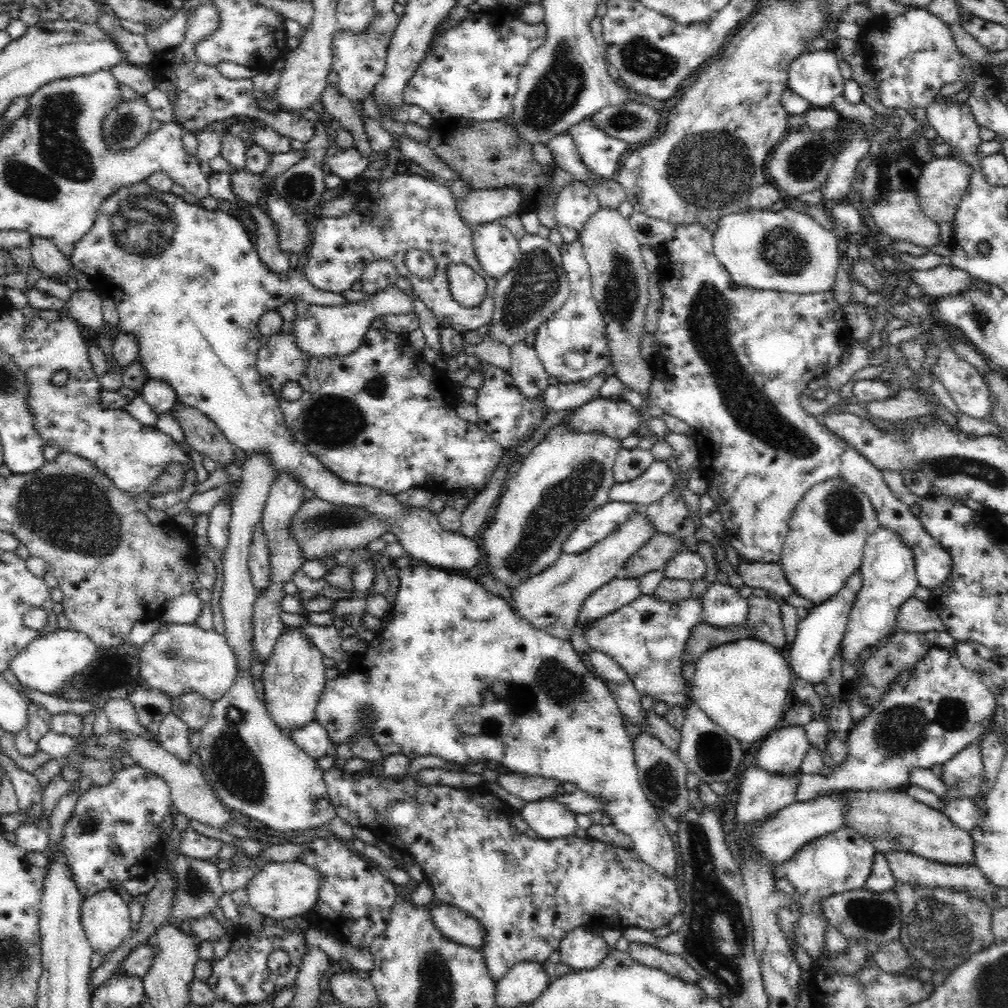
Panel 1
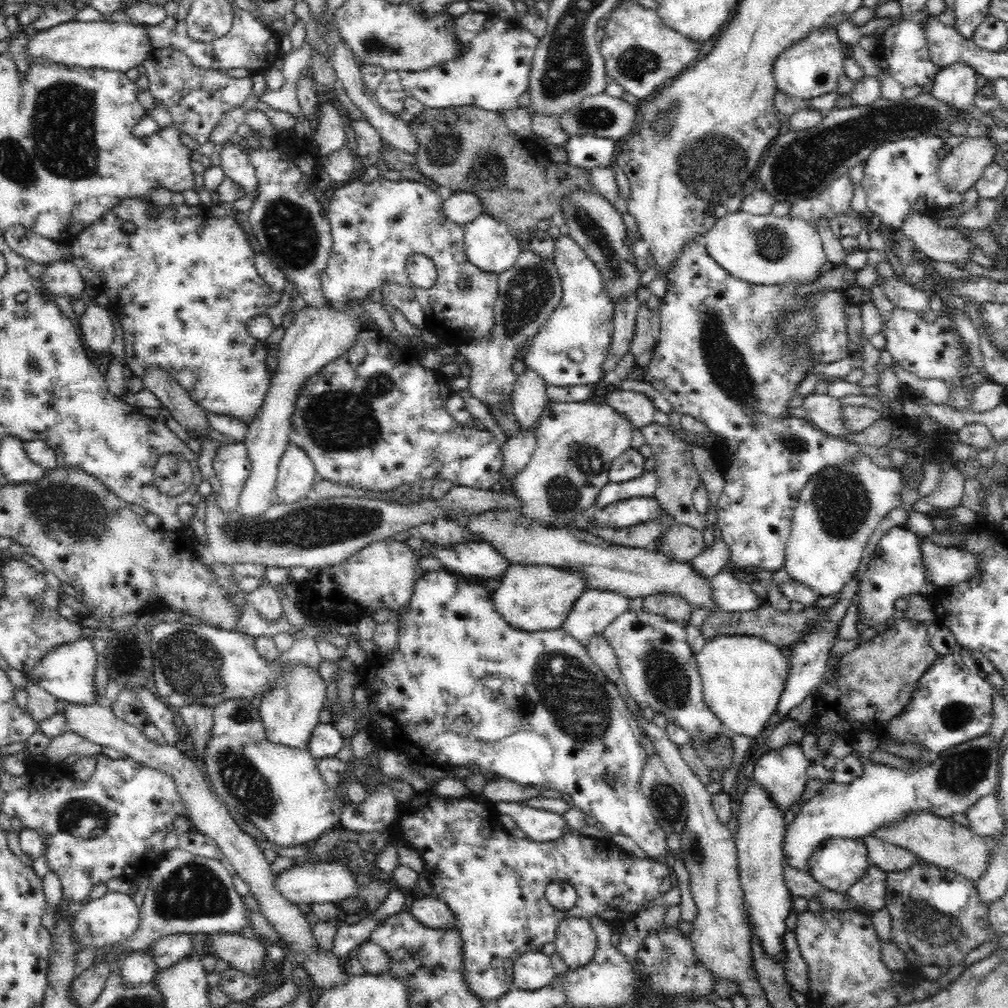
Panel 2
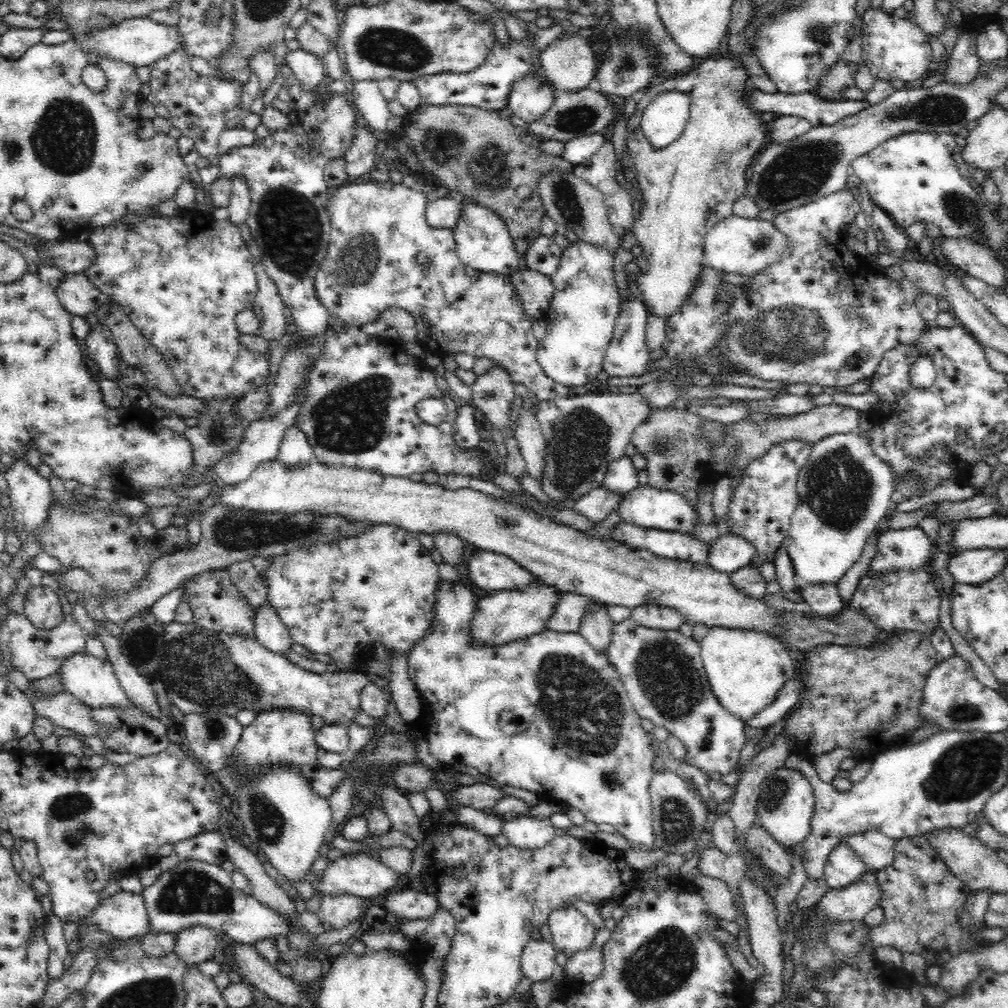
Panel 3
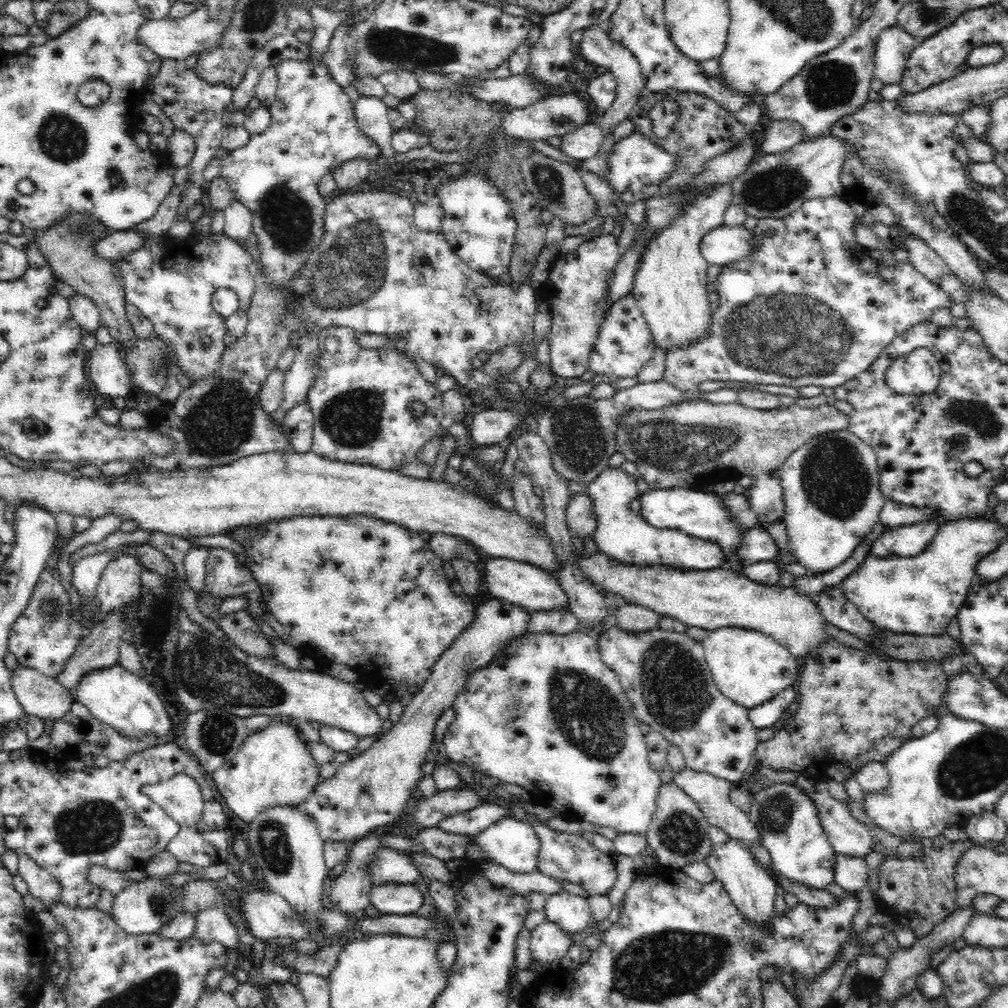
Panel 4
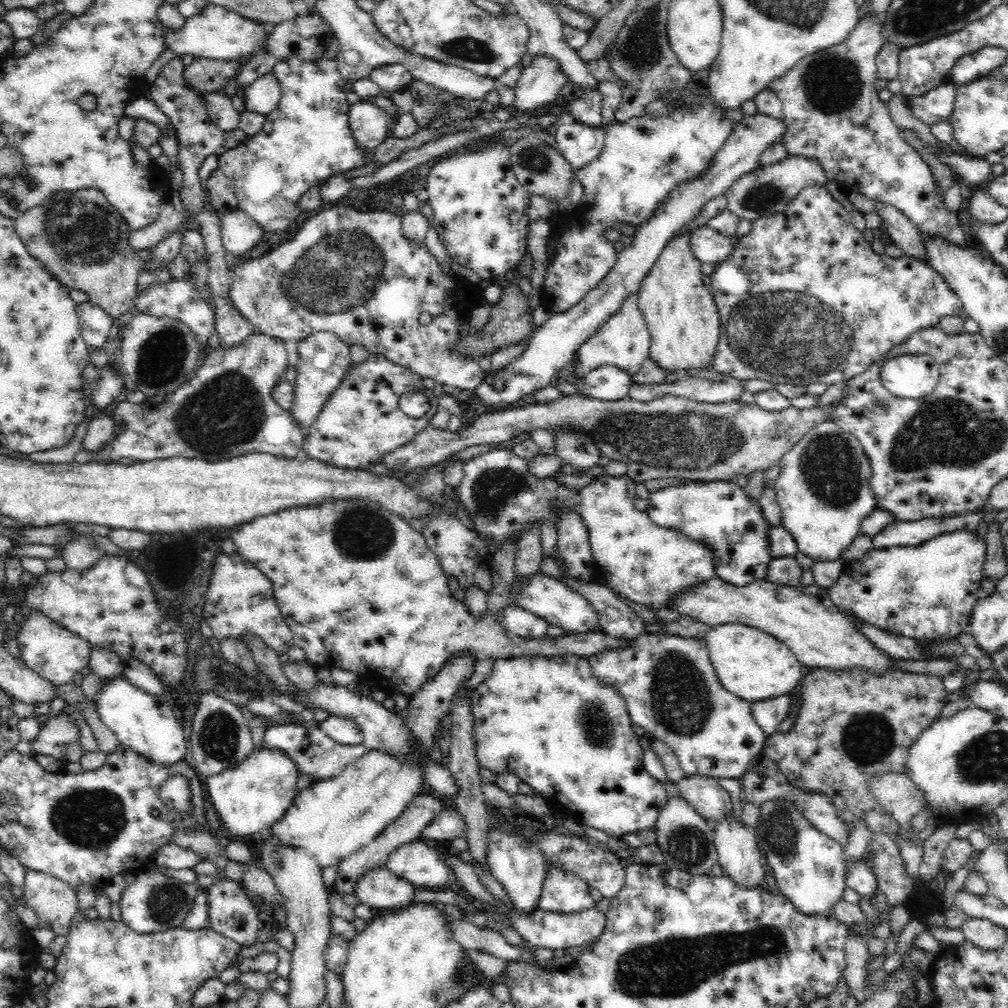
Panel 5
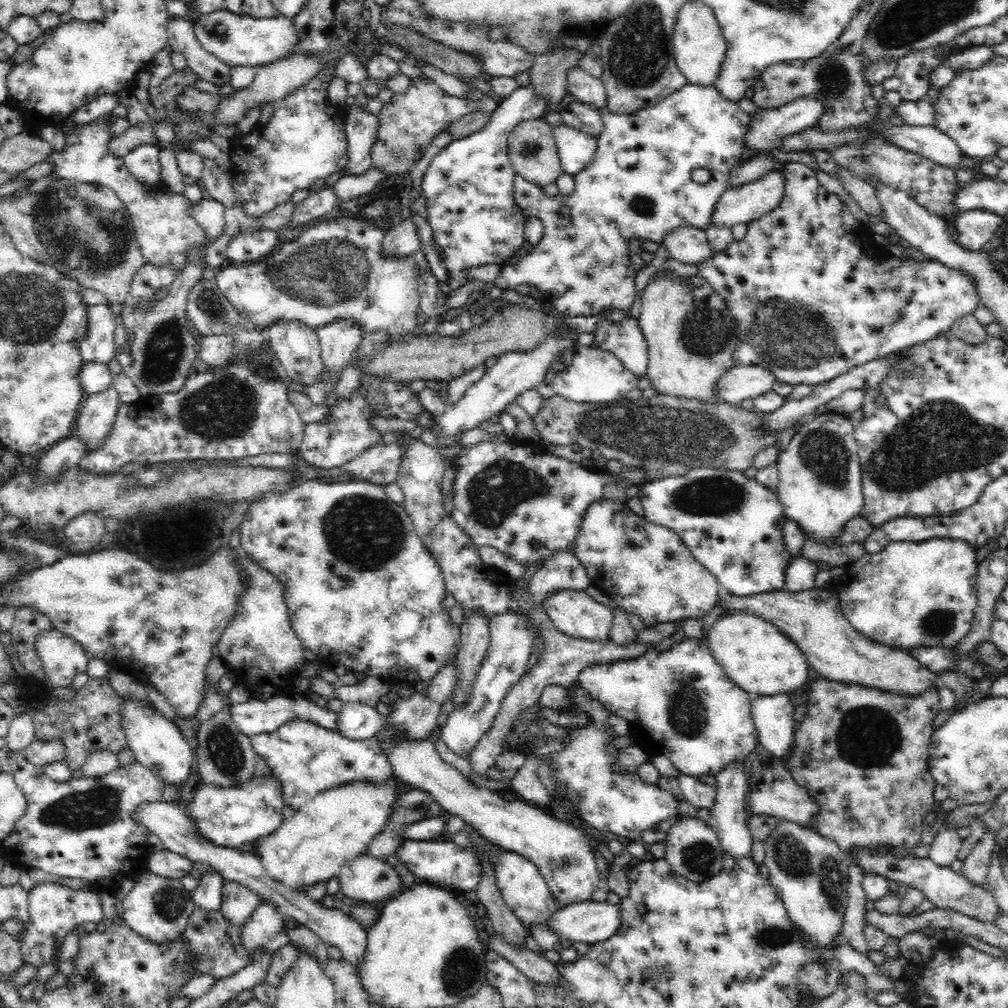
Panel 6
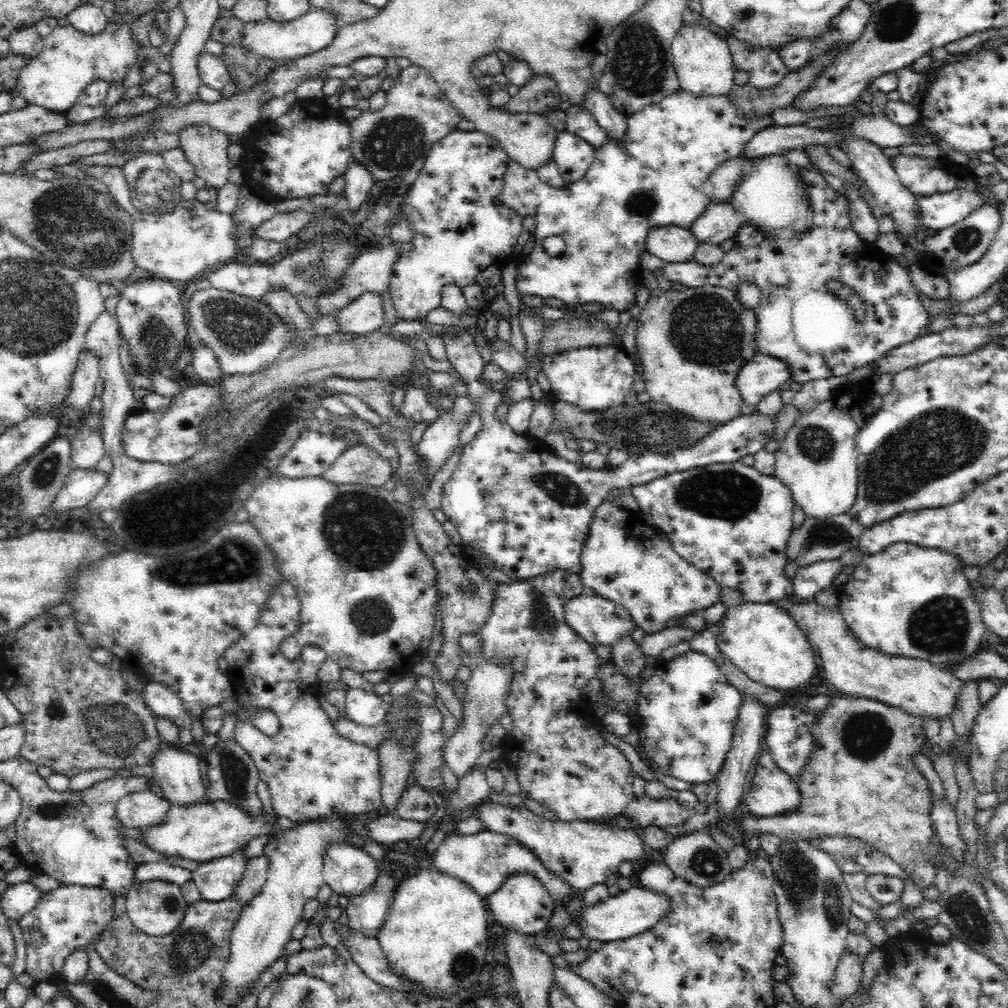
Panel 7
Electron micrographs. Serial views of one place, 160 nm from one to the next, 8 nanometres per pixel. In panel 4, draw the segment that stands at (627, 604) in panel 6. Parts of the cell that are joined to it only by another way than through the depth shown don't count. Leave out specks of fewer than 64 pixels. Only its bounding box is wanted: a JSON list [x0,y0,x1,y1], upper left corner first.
[587,467,724,571]

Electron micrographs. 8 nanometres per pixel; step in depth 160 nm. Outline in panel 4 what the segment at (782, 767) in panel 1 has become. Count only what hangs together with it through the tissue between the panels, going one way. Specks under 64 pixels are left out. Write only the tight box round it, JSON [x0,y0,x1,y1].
[748,784,836,890]

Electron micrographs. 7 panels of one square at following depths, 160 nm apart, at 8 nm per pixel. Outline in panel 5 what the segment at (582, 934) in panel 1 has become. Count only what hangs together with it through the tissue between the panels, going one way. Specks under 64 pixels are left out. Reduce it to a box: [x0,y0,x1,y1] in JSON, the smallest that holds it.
[538,863,595,914]

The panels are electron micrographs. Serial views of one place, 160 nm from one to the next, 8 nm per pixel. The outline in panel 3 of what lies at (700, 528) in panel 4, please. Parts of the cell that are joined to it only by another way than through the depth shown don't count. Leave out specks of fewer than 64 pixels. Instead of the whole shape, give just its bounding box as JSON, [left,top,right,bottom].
[616,484,700,533]

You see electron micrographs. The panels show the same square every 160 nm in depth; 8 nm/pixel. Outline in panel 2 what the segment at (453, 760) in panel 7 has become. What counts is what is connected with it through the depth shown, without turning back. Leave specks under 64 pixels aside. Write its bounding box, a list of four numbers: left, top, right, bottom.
[563,589,630,650]

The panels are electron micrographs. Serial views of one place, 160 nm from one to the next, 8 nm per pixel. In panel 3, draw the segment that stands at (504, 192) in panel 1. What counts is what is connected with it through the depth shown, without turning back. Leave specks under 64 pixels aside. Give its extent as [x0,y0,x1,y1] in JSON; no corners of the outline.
[426,194,464,228]

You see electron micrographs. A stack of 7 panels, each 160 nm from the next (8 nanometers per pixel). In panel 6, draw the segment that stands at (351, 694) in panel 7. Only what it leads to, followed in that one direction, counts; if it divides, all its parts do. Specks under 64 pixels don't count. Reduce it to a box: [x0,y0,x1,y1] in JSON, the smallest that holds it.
[334,702,384,740]

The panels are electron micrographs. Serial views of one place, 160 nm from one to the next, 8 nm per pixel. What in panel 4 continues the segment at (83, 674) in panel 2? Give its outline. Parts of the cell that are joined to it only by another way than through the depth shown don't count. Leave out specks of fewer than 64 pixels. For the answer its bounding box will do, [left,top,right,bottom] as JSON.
[74,664,175,742]

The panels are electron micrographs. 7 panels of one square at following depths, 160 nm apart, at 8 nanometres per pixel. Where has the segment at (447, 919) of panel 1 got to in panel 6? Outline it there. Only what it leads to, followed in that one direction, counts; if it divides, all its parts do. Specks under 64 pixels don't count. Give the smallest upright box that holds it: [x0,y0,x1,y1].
[337,856,404,906]

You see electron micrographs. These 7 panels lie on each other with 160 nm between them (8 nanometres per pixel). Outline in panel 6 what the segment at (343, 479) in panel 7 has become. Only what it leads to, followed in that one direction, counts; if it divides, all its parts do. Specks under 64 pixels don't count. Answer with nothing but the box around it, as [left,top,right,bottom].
[341,441,403,487]

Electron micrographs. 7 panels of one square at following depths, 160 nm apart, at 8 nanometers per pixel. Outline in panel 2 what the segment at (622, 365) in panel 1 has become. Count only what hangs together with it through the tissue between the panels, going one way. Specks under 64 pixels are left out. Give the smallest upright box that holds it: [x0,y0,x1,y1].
[560,189,641,306]

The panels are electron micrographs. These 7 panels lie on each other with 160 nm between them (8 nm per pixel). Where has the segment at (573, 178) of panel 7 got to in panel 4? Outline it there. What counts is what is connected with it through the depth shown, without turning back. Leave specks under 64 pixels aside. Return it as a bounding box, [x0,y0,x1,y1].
[559,123,604,161]

